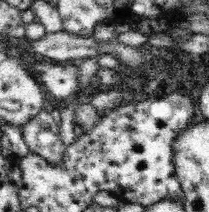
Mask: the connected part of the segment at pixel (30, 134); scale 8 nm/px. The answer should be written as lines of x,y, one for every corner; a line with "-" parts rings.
43,110
24,127
22,136
30,153
42,156
55,167
63,167
66,146
61,140
55,118

